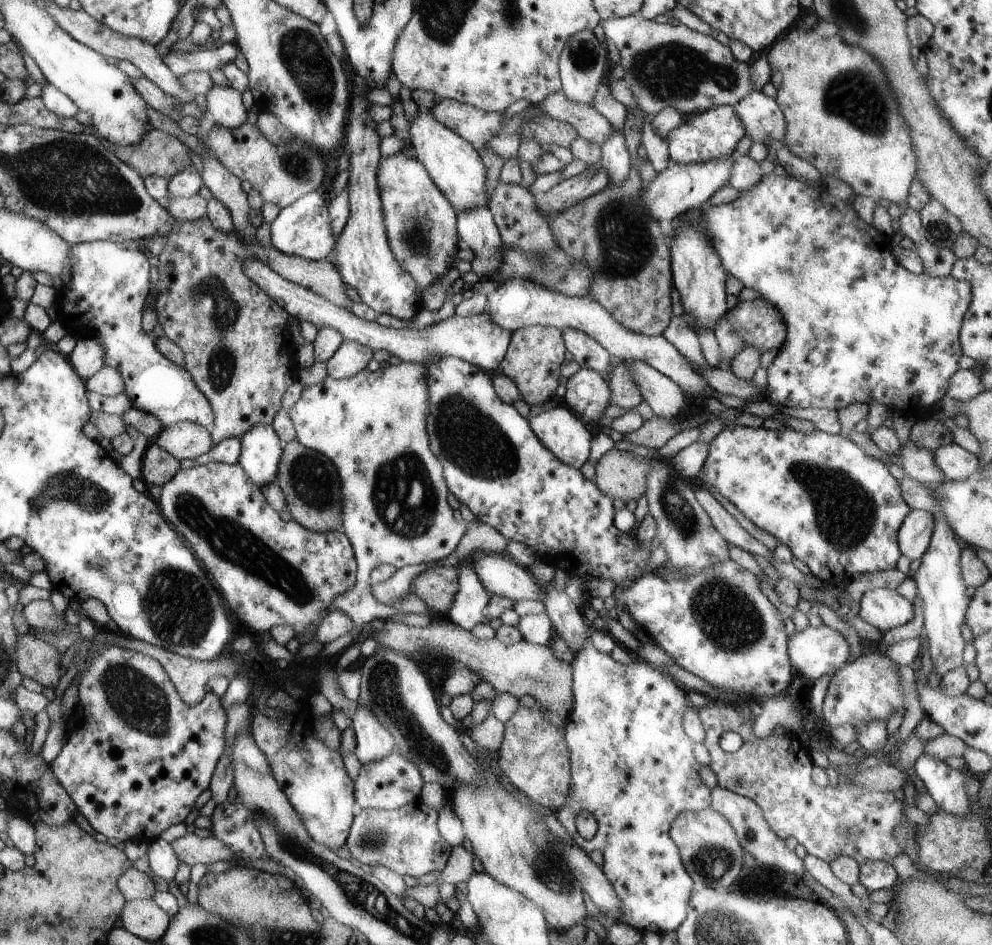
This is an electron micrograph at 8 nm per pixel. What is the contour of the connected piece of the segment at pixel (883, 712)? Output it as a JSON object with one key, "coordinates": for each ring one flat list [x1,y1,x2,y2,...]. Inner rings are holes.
{"coordinates":[[881,650,862,653,856,660,846,663,830,678,822,706,822,719,832,727,851,724,857,728,874,719,883,720,887,724,888,717,896,710,904,714,904,698,895,666]]}

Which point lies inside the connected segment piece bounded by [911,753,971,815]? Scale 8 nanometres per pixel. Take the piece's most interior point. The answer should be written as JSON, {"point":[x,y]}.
{"point":[941,781]}

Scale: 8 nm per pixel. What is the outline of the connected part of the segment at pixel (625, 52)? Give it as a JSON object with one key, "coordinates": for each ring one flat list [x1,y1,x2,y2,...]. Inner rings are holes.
{"coordinates":[[630,15,606,19,602,22,602,30,605,38,614,42,620,52,620,65,626,72,623,81,628,84,636,99,637,108,642,110,644,116,656,115,660,110,672,106,682,117,688,118,714,107,734,106,752,92,751,66,746,61,736,61,729,46,724,46,710,35,693,31,686,25,673,26]]}

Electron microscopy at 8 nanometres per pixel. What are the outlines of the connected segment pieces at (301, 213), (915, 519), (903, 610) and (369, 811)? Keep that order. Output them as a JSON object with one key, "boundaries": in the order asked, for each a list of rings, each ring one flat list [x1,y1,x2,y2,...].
{"boundaries":[[[318,191,305,194,304,197,294,201,292,205,281,208,270,224,270,240,274,248,284,254,313,261,329,259,333,253,336,239,328,207]],[[911,509,897,532,901,554,914,560,928,550,935,522,934,517,922,509]],[[892,589,868,590,859,604,860,618,883,633,910,622,914,616,912,602]],[[420,797,398,810,366,807,360,809,354,818,345,847,352,854,351,860,363,866,383,866,402,876,414,876,415,879,429,872,442,872,449,862,453,847,440,834,437,820,438,812,426,806]]]}

